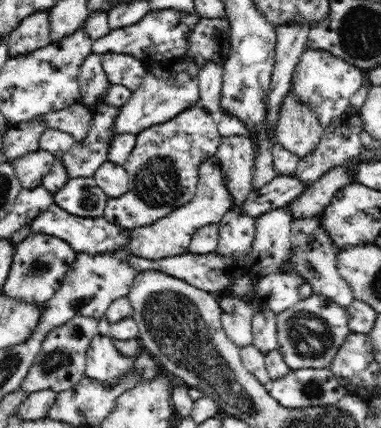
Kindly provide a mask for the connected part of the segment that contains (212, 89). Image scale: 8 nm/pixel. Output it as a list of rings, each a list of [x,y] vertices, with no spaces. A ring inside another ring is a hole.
[[[212,60],[198,66],[198,85],[200,100],[203,109],[212,112],[214,116],[220,114],[219,104],[222,84],[222,65]]]

